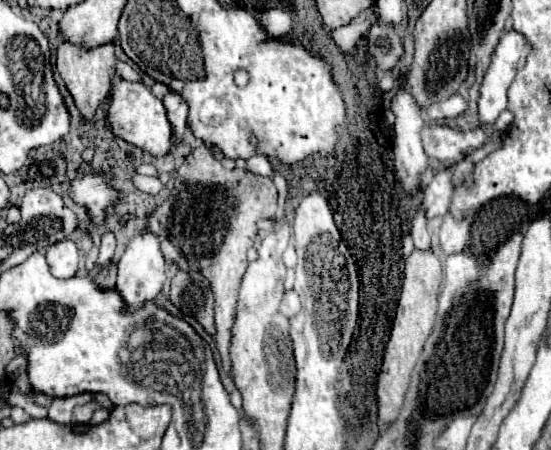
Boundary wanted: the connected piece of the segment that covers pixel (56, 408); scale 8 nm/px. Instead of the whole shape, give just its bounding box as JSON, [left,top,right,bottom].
[47,393,95,425]

